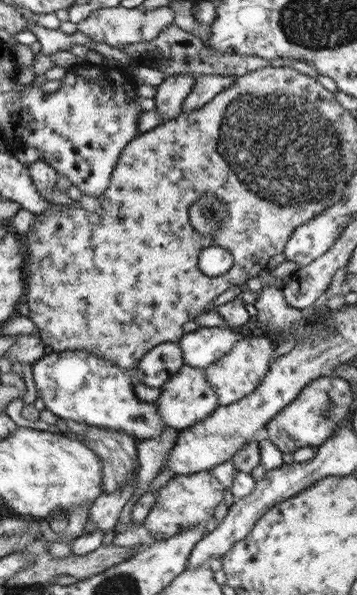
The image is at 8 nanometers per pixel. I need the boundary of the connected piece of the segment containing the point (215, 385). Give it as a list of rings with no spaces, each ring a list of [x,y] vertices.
[[[266,336],[240,338],[227,354],[213,364],[203,368],[205,378],[217,395],[218,406],[227,406],[251,394],[263,380],[270,363],[273,361],[273,342]]]

